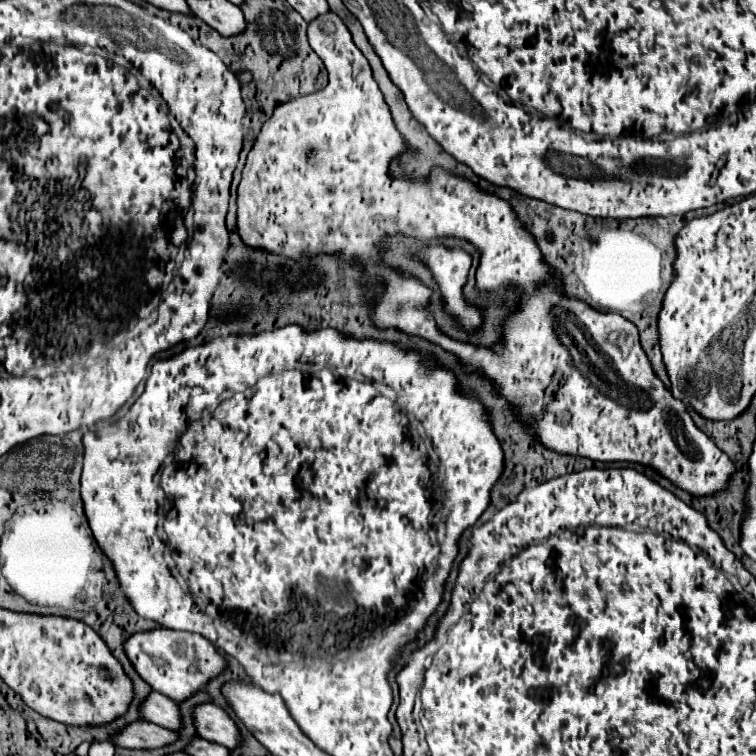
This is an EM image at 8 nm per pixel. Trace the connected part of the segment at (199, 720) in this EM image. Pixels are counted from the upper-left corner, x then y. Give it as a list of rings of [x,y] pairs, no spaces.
[[[210,702],[198,704],[192,710],[192,718],[194,718],[194,726],[196,726],[198,736],[202,736],[210,742],[222,744],[230,750],[240,744],[238,728],[234,726],[232,718],[216,704],[210,704]]]

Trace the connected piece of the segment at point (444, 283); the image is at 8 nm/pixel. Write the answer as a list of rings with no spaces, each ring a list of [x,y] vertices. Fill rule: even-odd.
[[[428,246],[420,252],[420,258],[432,268],[432,274],[446,300],[448,312],[458,316],[466,330],[478,328],[482,314],[466,306],[462,300],[462,286],[466,284],[466,276],[472,264],[470,254],[466,254],[464,250],[448,250],[444,246]]]

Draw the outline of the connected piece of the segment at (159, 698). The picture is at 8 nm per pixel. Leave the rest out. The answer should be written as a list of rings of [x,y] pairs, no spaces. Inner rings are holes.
[[[150,692],[148,698],[140,706],[140,714],[144,720],[164,726],[168,730],[178,730],[182,720],[178,712],[178,704],[160,692]]]

